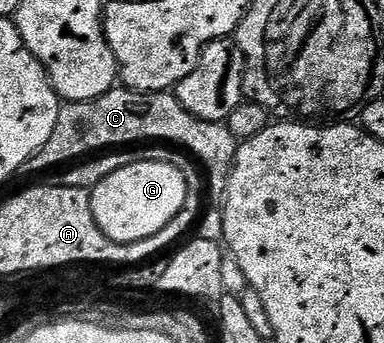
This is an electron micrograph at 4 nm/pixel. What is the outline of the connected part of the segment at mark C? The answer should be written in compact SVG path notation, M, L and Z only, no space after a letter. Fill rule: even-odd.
M114 88L94 100L64 102L58 112L58 124L54 124L54 132L50 132L50 140L46 140L44 147L33 158L26 160L23 173L40 174L51 166L64 168L97 152L128 148L133 144L171 144L173 147L183 148L203 167L206 171L207 193L212 193L216 203L209 210L207 207L198 226L198 237L220 242L224 236L223 200L228 193L228 177L232 175L232 166L236 162L238 143L227 124L207 122L186 112L175 93L139 94L137 90Z

